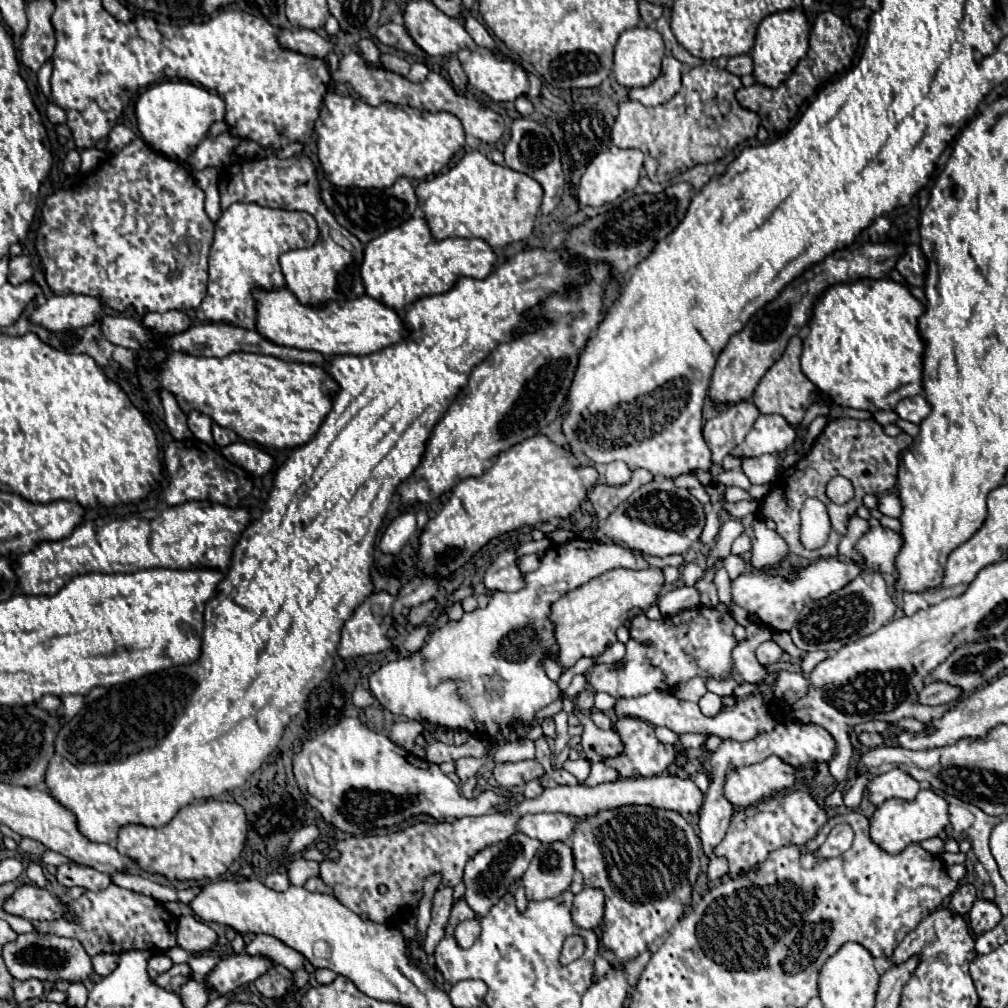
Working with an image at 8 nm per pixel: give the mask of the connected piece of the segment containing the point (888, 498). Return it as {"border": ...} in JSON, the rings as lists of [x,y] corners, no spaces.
{"border":[[[882,494],[880,496],[880,512],[892,518],[898,518],[902,514],[902,502],[896,494]]]}

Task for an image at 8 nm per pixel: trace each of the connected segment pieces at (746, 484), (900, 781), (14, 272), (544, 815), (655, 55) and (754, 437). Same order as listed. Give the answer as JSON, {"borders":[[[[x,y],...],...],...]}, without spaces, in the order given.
{"borders":[[[[742,470],[722,472],[722,474],[718,474],[714,480],[716,480],[716,482],[722,482],[724,486],[738,486],[738,488],[744,488],[744,490],[750,488],[750,480],[746,480],[746,476],[744,476]]],[[[896,768],[896,770],[884,772],[882,776],[876,776],[868,784],[868,800],[874,806],[880,806],[882,802],[886,802],[890,798],[914,800],[918,790],[920,790],[920,784],[912,776],[908,776],[906,772]]],[[[14,256],[10,258],[10,274],[8,274],[8,282],[18,286],[24,282],[30,282],[34,276],[34,268],[30,264],[28,256]]],[[[538,812],[520,816],[516,828],[540,842],[566,842],[574,830],[574,822],[560,812]]],[[[632,28],[620,34],[614,50],[614,76],[624,88],[648,86],[660,76],[660,62],[664,58],[662,36],[652,28]]],[[[761,414],[746,440],[742,442],[742,456],[762,456],[762,454],[780,454],[788,450],[796,440],[796,432],[786,420],[778,414]]]]}

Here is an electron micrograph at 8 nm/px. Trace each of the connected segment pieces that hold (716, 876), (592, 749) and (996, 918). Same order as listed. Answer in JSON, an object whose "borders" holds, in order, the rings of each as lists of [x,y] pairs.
{"borders":[[[[712,858],[706,874],[710,880],[720,880],[724,874],[728,874],[728,860],[726,858]]],[[[596,724],[582,726],[582,748],[590,762],[600,762],[606,756],[616,756],[622,750],[622,742],[614,730],[600,730]]],[[[978,898],[968,914],[968,920],[970,920],[970,930],[976,936],[980,936],[980,934],[992,930],[1002,920],[1002,914],[998,912],[998,906],[994,902],[986,902],[986,900]]]]}

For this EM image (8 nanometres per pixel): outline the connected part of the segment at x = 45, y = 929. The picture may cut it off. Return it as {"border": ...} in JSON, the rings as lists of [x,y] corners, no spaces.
{"border":[[[110,884],[106,890],[100,892],[90,892],[86,890],[78,900],[72,902],[62,902],[74,916],[76,920],[44,920],[44,922],[34,922],[34,930],[40,934],[56,934],[56,936],[66,936],[78,940],[90,956],[96,954],[118,954],[118,952],[128,952],[128,950],[166,950],[176,946],[176,926],[178,920],[172,916],[162,902],[120,888],[116,884]]]}

